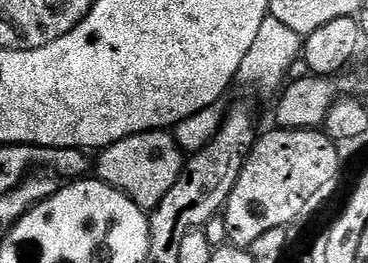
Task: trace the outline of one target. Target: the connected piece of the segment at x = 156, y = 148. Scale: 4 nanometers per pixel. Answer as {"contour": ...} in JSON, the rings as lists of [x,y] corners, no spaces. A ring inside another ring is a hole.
{"contour":[[[146,130],[142,134],[133,134],[119,142],[113,142],[110,146],[105,147],[96,158],[96,174],[101,181],[107,182],[109,186],[115,186],[117,190],[127,194],[137,206],[144,211],[155,210],[164,200],[168,188],[176,184],[184,165],[184,151],[178,146],[178,141],[174,138],[173,133],[166,130]]]}

